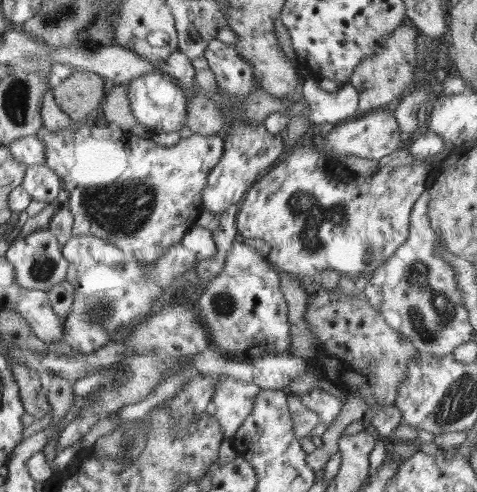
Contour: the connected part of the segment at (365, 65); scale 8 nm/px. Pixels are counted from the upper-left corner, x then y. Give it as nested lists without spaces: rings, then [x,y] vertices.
[[[406,18],[406,21],[398,26],[384,39],[377,41],[379,50],[375,54],[368,55],[355,68],[349,83],[357,88],[358,110],[354,117],[361,118],[371,111],[386,109],[391,101],[399,100],[401,93],[414,85],[413,72],[417,69],[417,39],[421,31]]]

